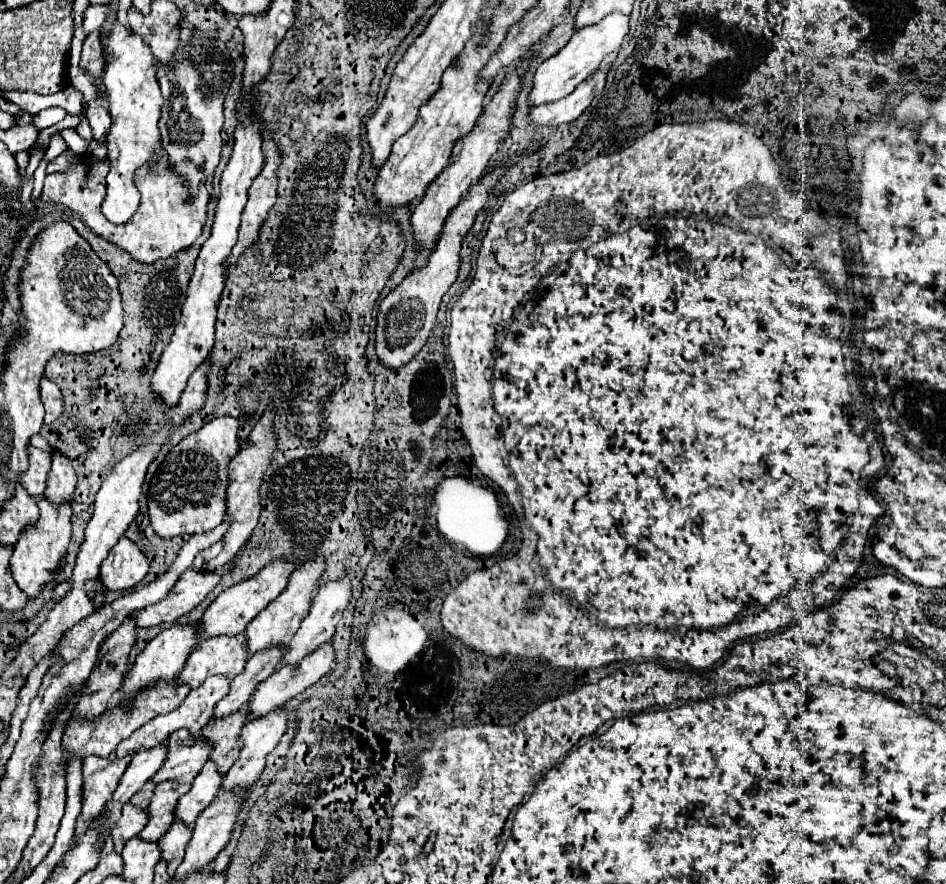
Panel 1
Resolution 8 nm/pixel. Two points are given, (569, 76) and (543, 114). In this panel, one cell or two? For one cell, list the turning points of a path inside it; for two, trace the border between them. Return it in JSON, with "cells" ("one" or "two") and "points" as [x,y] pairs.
{"cells":"two","points":[[531,108],[538,105],[555,103],[563,99],[584,79],[593,75],[604,64]]}

